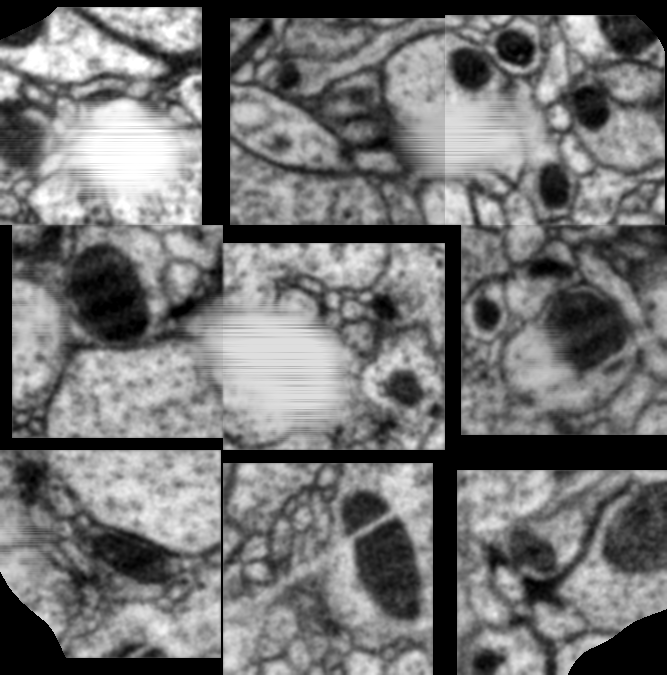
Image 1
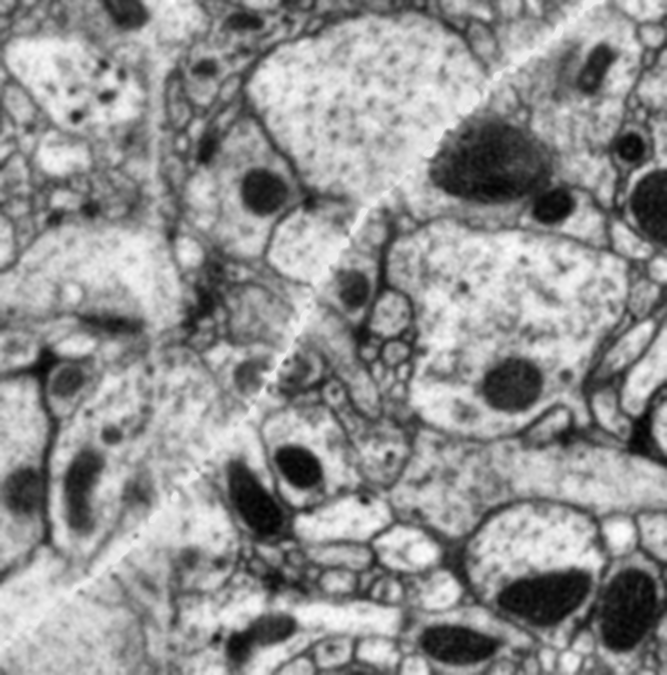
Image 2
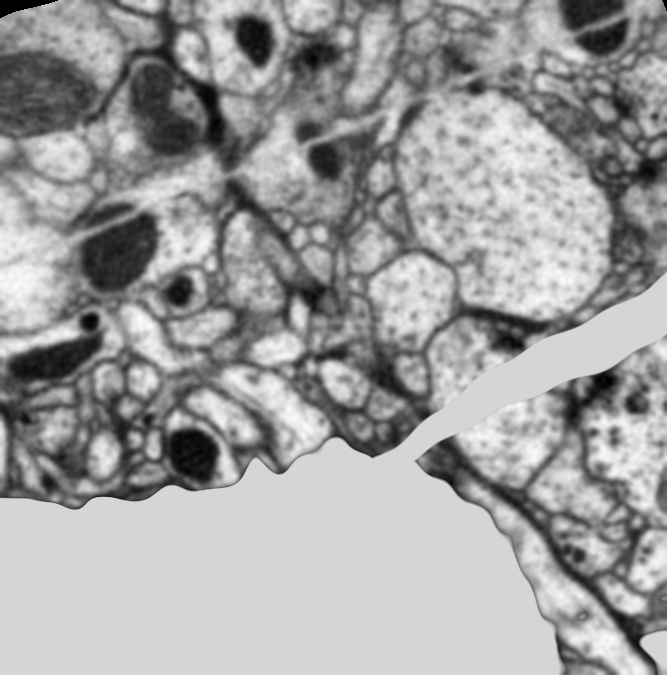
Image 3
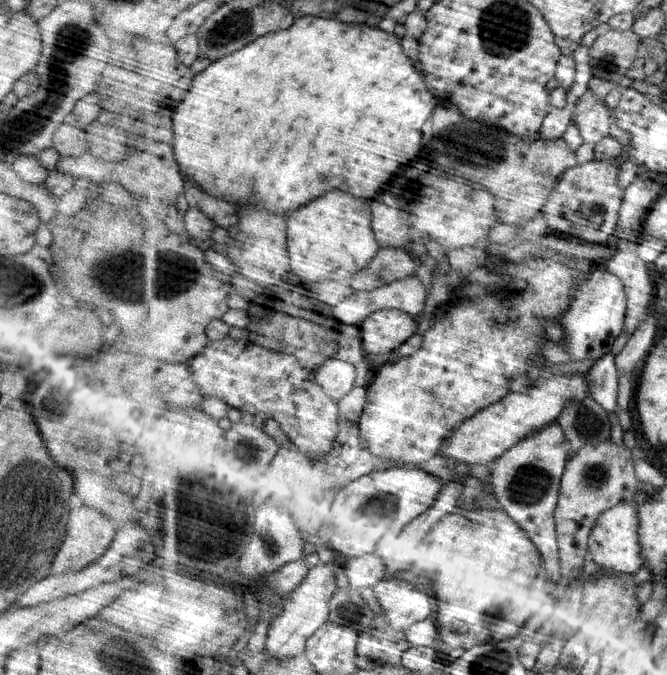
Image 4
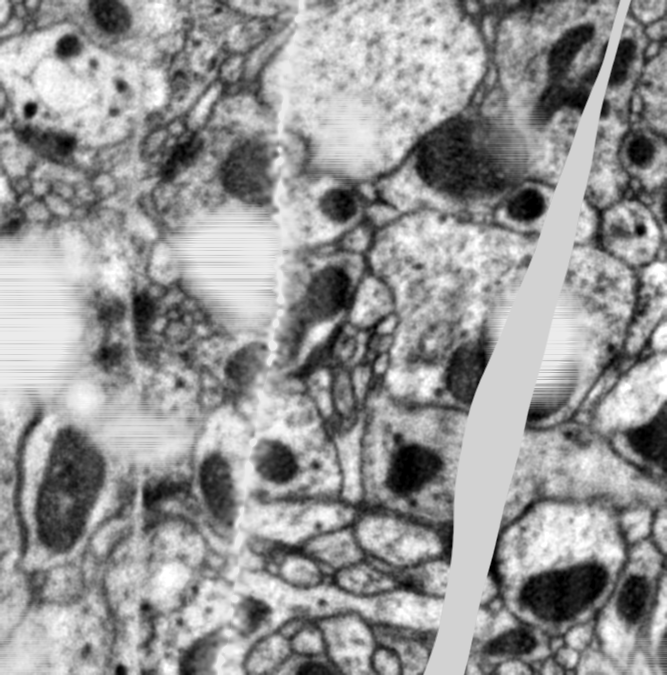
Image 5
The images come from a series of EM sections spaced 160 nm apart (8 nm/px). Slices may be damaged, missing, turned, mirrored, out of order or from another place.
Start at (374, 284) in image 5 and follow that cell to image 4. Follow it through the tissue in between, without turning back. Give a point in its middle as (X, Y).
(384, 331)

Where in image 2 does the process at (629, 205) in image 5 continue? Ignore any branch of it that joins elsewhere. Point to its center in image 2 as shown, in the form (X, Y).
(628, 243)

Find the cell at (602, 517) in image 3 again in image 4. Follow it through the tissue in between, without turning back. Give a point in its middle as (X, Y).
(522, 176)

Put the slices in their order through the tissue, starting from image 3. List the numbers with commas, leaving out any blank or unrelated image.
3, 4, 1, 2, 5

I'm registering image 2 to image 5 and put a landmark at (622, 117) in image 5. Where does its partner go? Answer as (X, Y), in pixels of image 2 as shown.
(619, 120)

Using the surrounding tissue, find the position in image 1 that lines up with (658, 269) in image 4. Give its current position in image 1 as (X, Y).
(78, 98)

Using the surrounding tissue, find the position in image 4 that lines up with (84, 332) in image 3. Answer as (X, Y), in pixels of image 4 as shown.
(258, 568)

